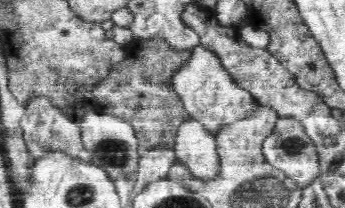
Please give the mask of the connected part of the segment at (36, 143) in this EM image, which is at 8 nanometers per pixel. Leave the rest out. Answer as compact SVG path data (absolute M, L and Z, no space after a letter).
M33 94L24 103L25 113L20 119L20 127L24 132L24 140L29 148L29 153L37 159L41 150L47 150L49 146L61 146L61 151L69 152L69 155L83 156L83 140L77 119L71 118L65 110L56 106L52 96L48 94Z

